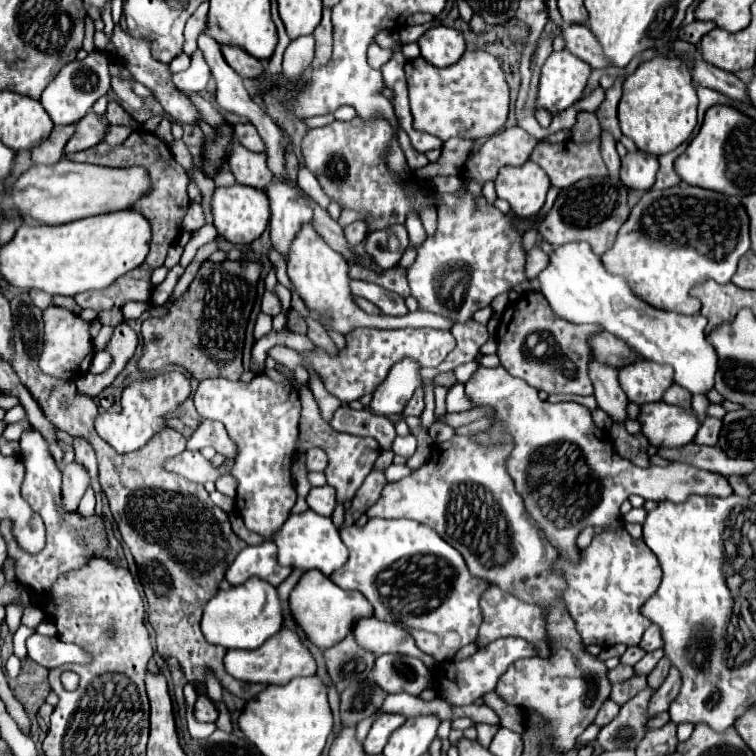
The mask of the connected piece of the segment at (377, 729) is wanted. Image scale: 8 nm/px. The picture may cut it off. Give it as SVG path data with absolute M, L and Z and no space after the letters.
M382 714L370 728L366 740L364 740L364 750L366 754L380 754L394 730L398 730L406 718L400 714Z

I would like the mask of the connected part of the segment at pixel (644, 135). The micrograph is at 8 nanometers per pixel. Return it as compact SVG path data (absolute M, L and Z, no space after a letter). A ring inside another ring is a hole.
M652 58L624 80L618 118L622 134L632 138L638 150L660 156L686 142L696 128L698 96L688 66L680 58Z

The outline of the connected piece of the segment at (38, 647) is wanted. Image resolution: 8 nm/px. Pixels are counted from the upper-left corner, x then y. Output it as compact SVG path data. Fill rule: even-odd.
M32 634L26 640L28 656L44 668L56 668L64 664L86 666L92 662L92 654L76 644L62 642L58 637Z

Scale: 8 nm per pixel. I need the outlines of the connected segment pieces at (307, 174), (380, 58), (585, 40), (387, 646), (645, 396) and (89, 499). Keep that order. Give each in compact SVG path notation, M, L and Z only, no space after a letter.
M300 168L300 172L298 172L298 186L300 186L314 202L318 202L318 204L326 210L326 206L330 204L330 198L322 192L322 188L320 188L316 176L314 176L310 170Z
M370 44L370 48L368 48L368 64L372 68L380 68L382 64L388 62L388 58L390 58L390 52L388 50L380 48L378 44Z
M568 24L566 28L562 28L562 38L566 44L566 52L574 54L576 58L582 58L594 70L608 66L596 38L582 24Z
M374 616L362 618L354 624L352 632L356 636L356 642L364 650L374 652L376 656L382 656L382 654L388 654L388 652L398 652L398 654L416 656L416 658L424 660L428 666L436 664L428 654L418 650L414 638L410 638L410 634L406 634L406 630L402 630L394 622L382 622Z
M638 360L620 370L620 386L628 400L636 406L662 400L662 392L670 386L672 370L670 366L654 364L650 360Z
M88 488L82 502L80 502L80 508L78 508L78 514L82 514L82 518L90 518L90 514L94 514L94 490Z

